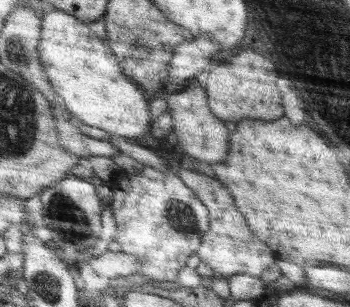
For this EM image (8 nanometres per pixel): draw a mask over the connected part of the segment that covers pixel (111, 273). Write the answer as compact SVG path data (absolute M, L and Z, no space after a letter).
M107 250L102 255L91 258L91 261L87 261L87 265L89 265L95 273L113 279L139 274L142 263L138 260L138 257L132 256L131 254L123 252L112 253Z

